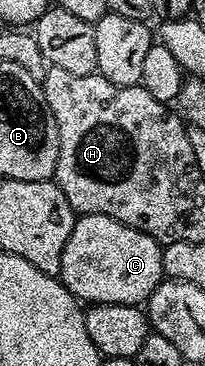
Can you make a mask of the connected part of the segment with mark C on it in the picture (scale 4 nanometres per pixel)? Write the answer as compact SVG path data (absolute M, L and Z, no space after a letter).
M82 214L74 221L73 231L63 248L61 283L85 304L148 303L151 292L163 281L161 243L125 226L111 216Z

